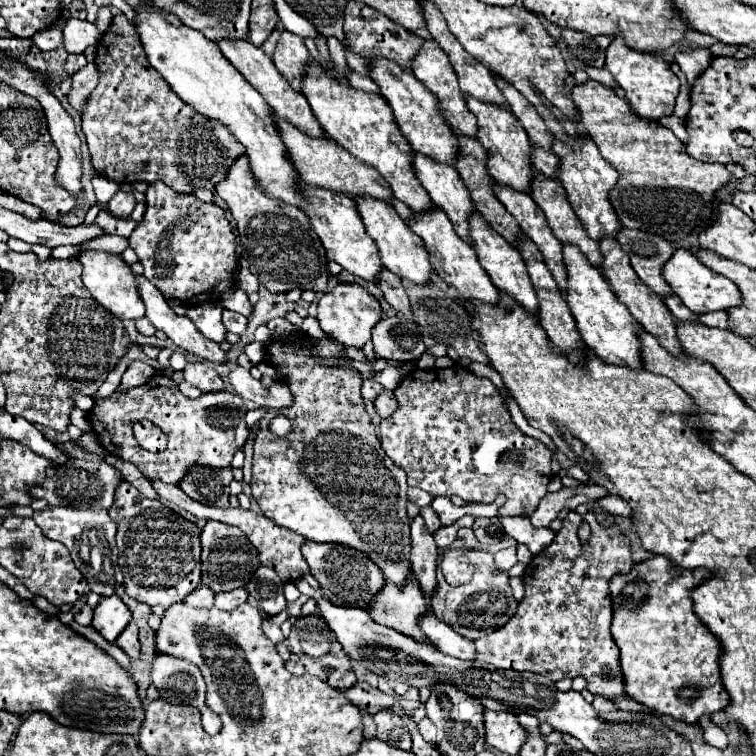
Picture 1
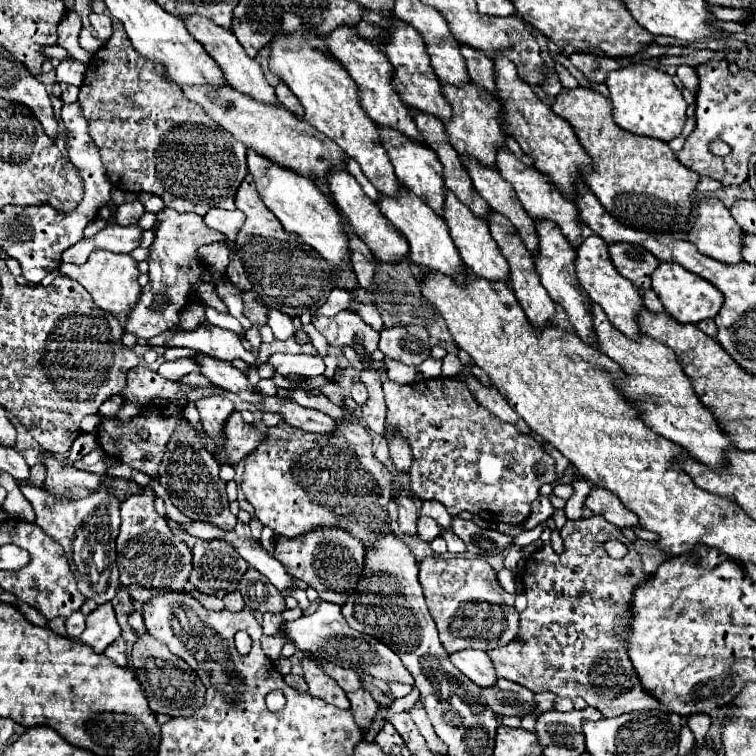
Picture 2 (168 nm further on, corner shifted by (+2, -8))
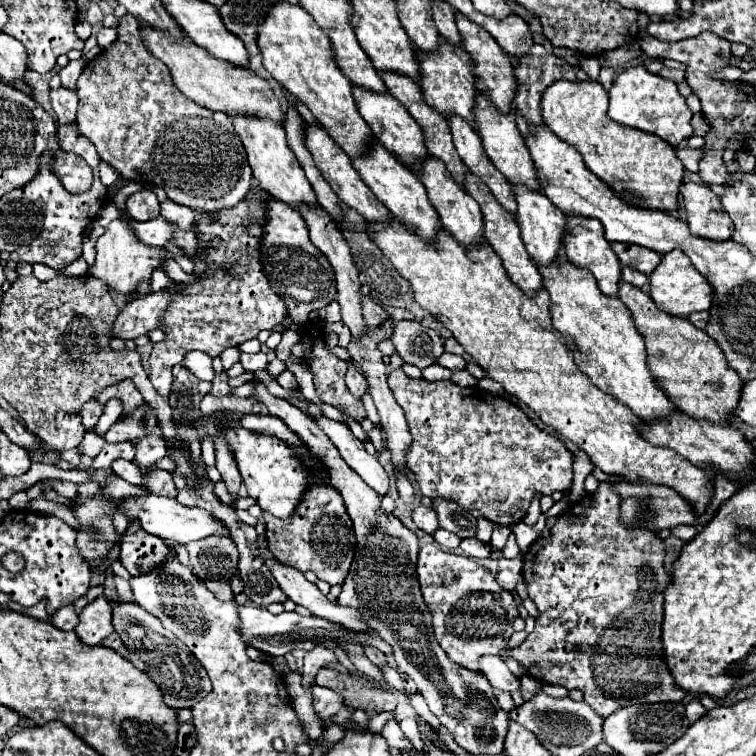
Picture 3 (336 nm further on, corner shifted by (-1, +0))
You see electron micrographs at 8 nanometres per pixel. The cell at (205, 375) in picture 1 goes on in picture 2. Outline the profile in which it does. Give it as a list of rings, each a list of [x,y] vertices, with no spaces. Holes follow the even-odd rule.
[[[206,396],[196,400],[196,408],[200,412],[202,418],[202,426],[204,430],[216,440],[222,442],[220,432],[222,432],[222,422],[226,422],[226,418],[230,416],[230,412],[234,410],[234,404],[224,398],[224,396]]]

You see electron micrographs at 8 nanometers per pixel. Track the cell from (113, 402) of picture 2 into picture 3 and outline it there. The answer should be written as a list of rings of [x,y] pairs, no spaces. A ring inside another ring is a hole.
[[[89,400],[85,406],[81,406],[81,408],[77,410],[79,416],[81,416],[81,420],[83,420],[83,428],[85,428],[85,430],[97,432],[95,426],[97,426],[97,420],[99,420],[103,408],[105,408],[103,404],[99,404],[99,402],[95,402],[95,400]]]

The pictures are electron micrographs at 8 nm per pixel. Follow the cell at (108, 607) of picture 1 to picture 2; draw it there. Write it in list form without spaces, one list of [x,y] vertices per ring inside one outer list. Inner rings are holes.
[[[102,604],[94,612],[86,616],[86,630],[80,634],[80,640],[88,646],[92,646],[98,654],[104,654],[104,650],[122,634],[122,628],[116,622],[116,614],[112,604]]]

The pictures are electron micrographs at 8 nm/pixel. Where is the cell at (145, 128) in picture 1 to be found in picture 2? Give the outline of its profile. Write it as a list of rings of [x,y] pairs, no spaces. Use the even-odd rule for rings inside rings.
[[[116,22],[114,24],[114,34],[110,36],[110,40],[100,46],[94,56],[88,62],[88,70],[86,70],[86,78],[84,84],[80,86],[80,106],[84,110],[84,116],[90,122],[90,136],[96,142],[96,146],[100,148],[100,156],[102,156],[102,164],[106,168],[106,174],[112,182],[114,188],[122,190],[122,192],[150,192],[156,194],[164,200],[164,204],[176,212],[196,212],[200,216],[204,216],[210,208],[224,208],[224,210],[234,210],[234,190],[238,190],[242,178],[248,172],[248,164],[246,164],[246,146],[242,146],[242,142],[238,142],[236,138],[230,138],[230,134],[226,134],[226,130],[214,126],[214,122],[206,116],[206,112],[202,110],[202,106],[190,102],[180,86],[170,86],[170,82],[166,82],[166,78],[162,78],[162,74],[158,74],[158,66],[150,66],[150,62],[142,62],[142,58],[138,58],[138,54],[134,54],[134,50],[130,50],[130,40],[126,38],[126,32],[122,30],[122,24]]]

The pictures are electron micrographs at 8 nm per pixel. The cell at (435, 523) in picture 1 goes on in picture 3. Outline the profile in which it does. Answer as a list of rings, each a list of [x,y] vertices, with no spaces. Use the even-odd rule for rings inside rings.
[[[417,506],[411,512],[411,518],[415,522],[415,526],[427,534],[433,534],[439,526],[437,526],[437,514],[433,514],[433,508],[427,506]]]

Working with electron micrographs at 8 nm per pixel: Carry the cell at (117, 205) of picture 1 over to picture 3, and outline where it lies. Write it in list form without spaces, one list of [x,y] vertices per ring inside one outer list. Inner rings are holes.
[[[139,190],[127,200],[127,212],[133,220],[147,222],[147,220],[153,220],[153,218],[159,216],[161,206],[159,206],[159,200],[157,200],[155,192]]]

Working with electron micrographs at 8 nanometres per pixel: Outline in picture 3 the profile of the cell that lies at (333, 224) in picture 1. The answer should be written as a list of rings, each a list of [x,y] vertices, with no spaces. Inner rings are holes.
[[[229,116],[233,122],[235,132],[239,134],[245,152],[247,152],[247,160],[253,168],[253,178],[257,180],[257,184],[267,190],[271,196],[275,196],[281,202],[287,202],[289,206],[297,206],[297,204],[307,204],[307,206],[317,206],[315,200],[315,192],[309,184],[309,180],[305,178],[305,172],[301,168],[301,164],[297,162],[293,150],[287,146],[285,140],[285,130],[283,126],[271,122],[269,118],[259,118],[259,116]]]

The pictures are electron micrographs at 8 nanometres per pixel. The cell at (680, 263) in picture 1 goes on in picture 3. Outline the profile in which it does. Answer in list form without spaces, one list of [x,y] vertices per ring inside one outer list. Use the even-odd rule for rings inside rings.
[[[679,248],[665,254],[661,258],[661,264],[649,274],[649,296],[653,298],[659,310],[671,316],[685,316],[691,312],[709,310],[713,298],[709,282],[695,270],[695,266],[691,266],[691,260]]]

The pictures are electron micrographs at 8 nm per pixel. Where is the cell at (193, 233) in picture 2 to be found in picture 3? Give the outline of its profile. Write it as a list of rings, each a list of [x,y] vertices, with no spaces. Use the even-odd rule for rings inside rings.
[[[161,290],[151,296],[141,296],[129,302],[117,316],[113,324],[113,338],[133,340],[157,328],[161,314],[169,306],[169,292]]]

